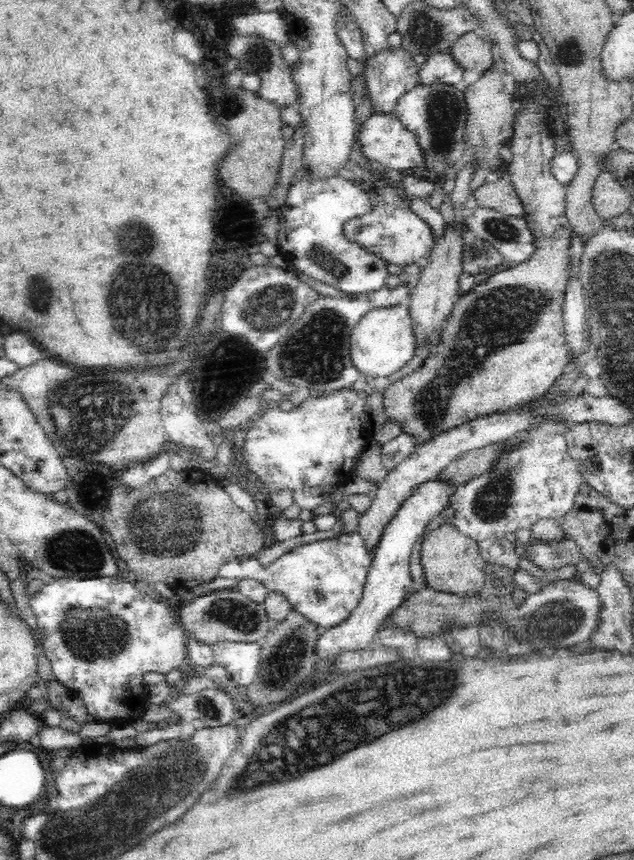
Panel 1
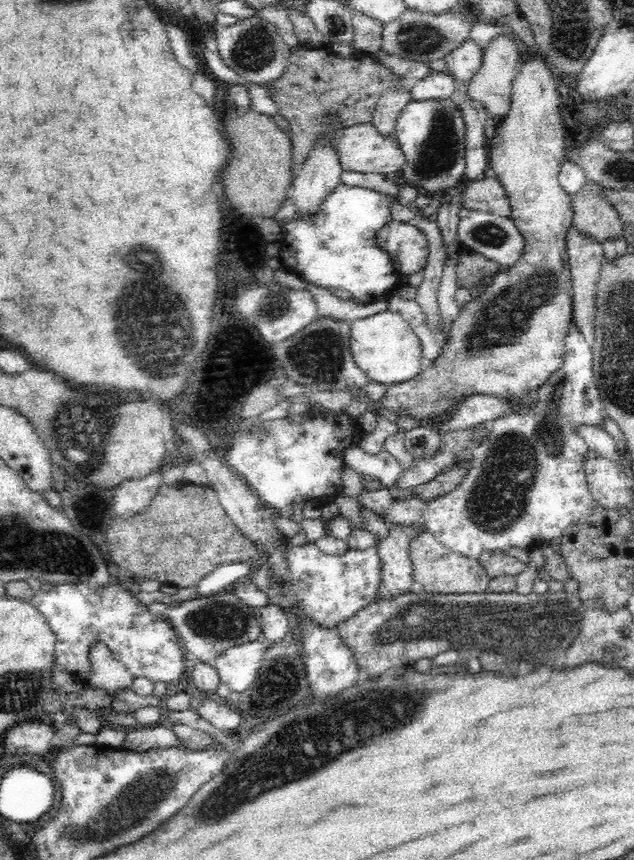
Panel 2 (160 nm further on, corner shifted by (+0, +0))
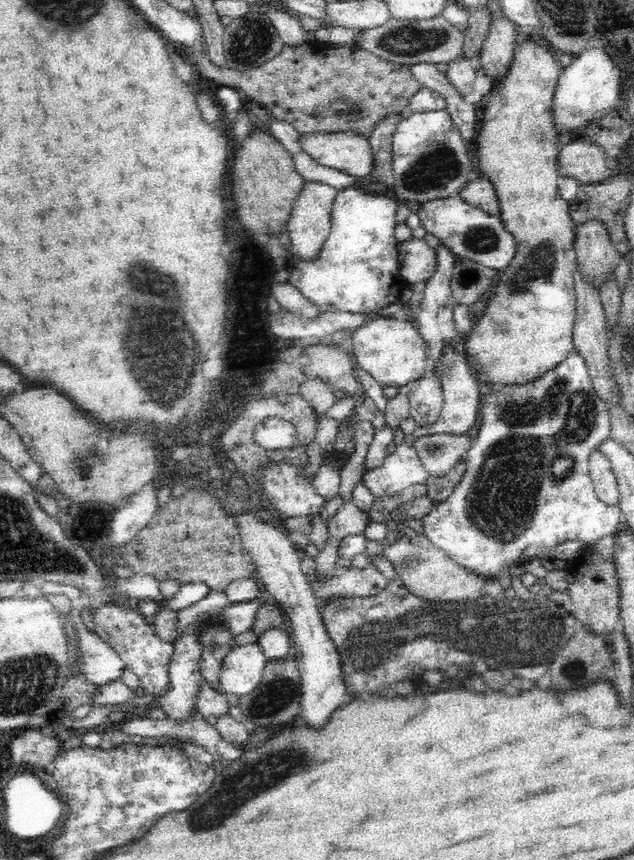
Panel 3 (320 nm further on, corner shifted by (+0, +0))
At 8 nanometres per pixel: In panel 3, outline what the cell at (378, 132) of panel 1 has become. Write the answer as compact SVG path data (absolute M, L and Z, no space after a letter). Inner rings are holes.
M358 131L302 135L302 147L320 164L352 176L372 175L376 168L369 136Z

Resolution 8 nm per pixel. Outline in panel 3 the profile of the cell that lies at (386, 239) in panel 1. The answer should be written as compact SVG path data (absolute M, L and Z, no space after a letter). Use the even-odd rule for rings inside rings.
M408 238L396 243L399 256L399 273L408 284L428 280L436 266L436 251L425 239Z

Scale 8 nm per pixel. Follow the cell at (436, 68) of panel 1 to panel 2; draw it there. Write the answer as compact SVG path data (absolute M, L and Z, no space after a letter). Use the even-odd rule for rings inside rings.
M430 71L422 78L416 80L411 91L412 100L434 100L444 97L456 96L458 82L449 71Z

